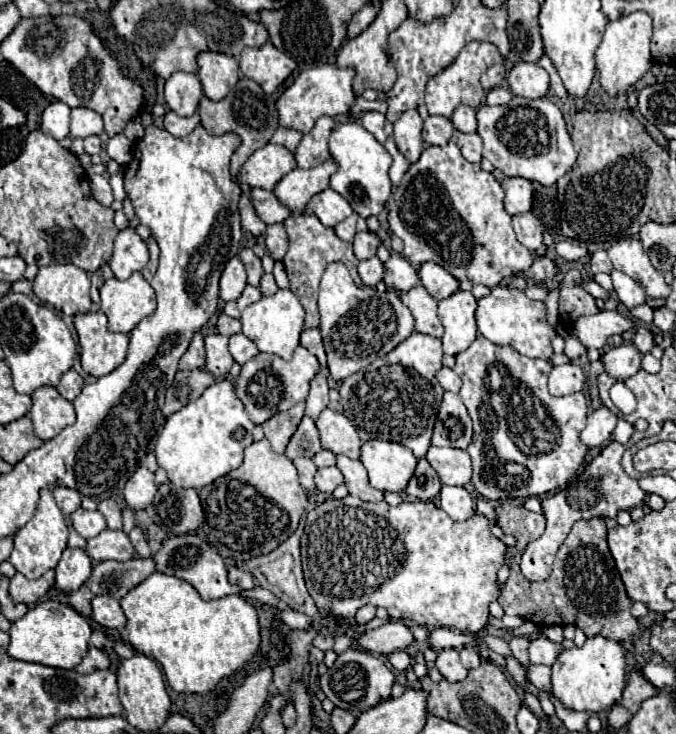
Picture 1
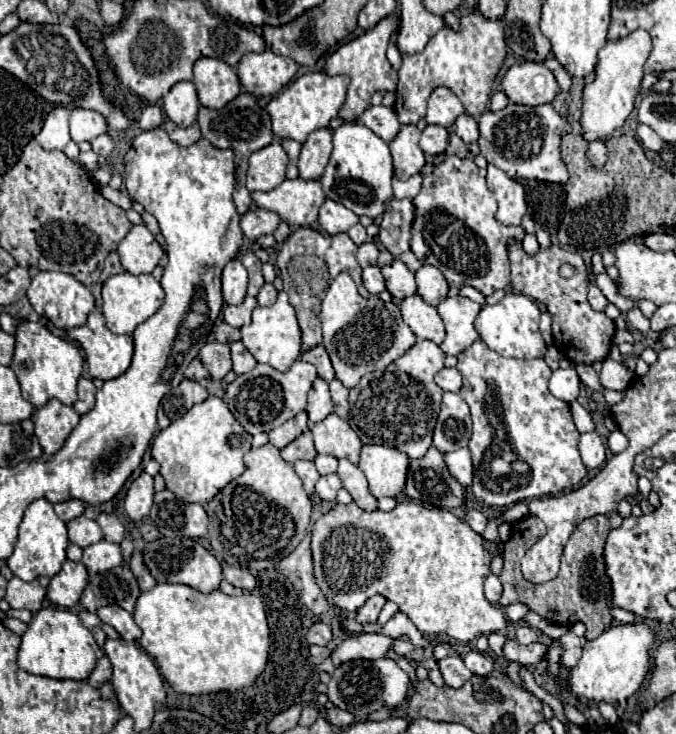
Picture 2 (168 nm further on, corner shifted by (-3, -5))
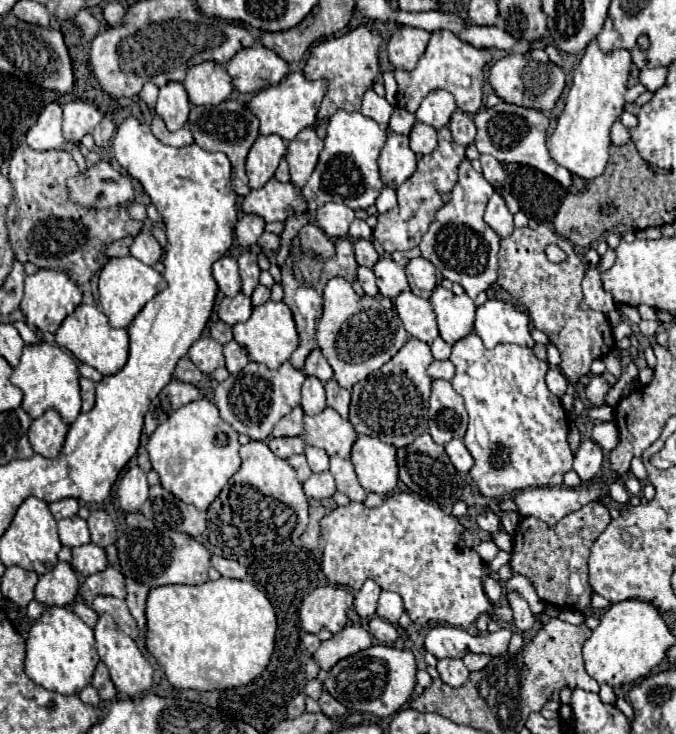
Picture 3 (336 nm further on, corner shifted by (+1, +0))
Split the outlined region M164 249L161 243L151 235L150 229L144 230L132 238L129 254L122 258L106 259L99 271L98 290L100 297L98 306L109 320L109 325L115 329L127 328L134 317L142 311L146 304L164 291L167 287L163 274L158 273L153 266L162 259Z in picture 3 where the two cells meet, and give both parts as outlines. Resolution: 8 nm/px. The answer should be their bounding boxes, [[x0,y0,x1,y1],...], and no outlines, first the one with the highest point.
[[129,228,164,266],[98,254,167,329]]

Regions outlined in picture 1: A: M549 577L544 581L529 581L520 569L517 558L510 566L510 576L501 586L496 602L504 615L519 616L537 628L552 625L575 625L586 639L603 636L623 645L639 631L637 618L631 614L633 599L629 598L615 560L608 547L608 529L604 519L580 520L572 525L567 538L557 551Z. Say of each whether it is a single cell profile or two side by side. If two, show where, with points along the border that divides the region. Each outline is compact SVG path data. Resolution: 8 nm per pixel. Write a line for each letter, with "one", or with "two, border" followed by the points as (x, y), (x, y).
A: one

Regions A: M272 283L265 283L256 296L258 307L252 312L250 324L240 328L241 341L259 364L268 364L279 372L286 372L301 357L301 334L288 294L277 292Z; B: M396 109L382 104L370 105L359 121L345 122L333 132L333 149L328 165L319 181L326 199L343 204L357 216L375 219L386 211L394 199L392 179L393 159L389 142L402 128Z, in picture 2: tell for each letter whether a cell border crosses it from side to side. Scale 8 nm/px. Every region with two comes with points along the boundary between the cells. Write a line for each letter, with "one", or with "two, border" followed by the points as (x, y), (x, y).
A: two, border (278, 292), (276, 299), (271, 304), (265, 306), (258, 305)
B: two, border (359, 121), (374, 132), (388, 143)

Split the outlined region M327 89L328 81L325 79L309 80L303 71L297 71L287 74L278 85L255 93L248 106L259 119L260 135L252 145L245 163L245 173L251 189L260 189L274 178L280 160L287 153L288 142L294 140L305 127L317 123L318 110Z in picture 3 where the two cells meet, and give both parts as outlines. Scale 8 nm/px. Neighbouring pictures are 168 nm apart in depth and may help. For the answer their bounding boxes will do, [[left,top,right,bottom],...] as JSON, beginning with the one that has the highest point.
[[248,71,327,143],[245,135,287,189]]

